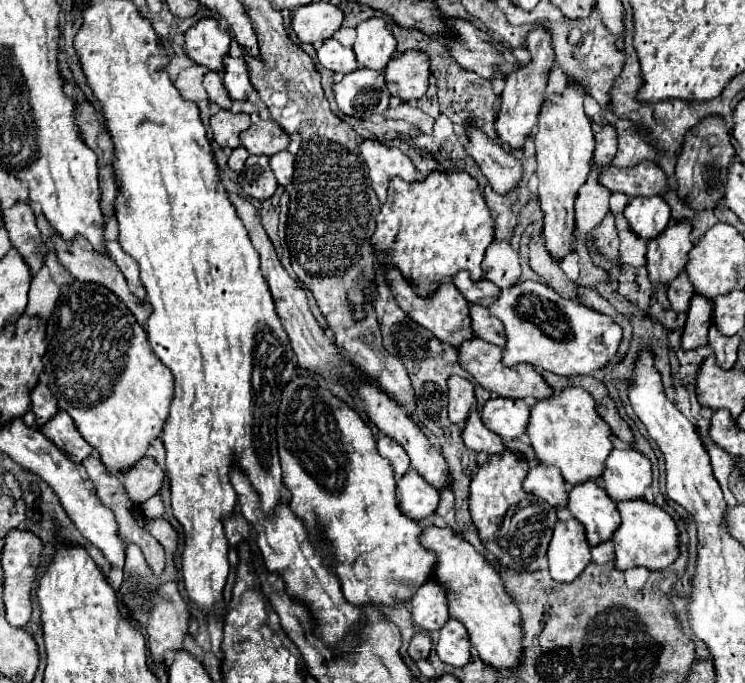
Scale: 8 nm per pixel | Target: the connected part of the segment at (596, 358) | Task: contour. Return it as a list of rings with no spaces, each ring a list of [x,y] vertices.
[[[523,280],[521,284],[501,290],[489,312],[505,326],[507,344],[503,348],[503,364],[513,366],[527,362],[537,370],[549,370],[559,376],[589,374],[613,360],[621,342],[621,328],[613,318],[579,304],[577,300],[561,298],[543,282]]]

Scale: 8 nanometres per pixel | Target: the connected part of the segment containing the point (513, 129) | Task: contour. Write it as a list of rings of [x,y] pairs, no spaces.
[[[537,26],[529,32],[525,48],[529,52],[529,62],[521,64],[517,70],[513,70],[507,76],[507,84],[505,84],[503,94],[501,94],[501,110],[499,110],[499,116],[497,116],[497,122],[495,122],[499,142],[503,142],[503,146],[509,146],[509,148],[521,148],[525,138],[537,126],[537,114],[539,114],[541,104],[545,100],[549,72],[551,72],[553,58],[555,58],[551,34],[543,26]]]

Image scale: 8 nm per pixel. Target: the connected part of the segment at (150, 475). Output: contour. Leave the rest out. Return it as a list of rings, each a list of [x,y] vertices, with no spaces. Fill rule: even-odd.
[[[143,456],[137,466],[131,466],[125,472],[119,472],[121,482],[125,486],[125,492],[135,504],[143,504],[153,494],[159,492],[163,484],[163,470],[157,466],[157,462],[151,456]]]

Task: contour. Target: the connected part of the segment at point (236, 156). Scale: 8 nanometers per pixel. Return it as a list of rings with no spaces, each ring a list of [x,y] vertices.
[[[243,146],[235,148],[235,150],[231,152],[231,156],[229,156],[229,168],[231,168],[233,172],[237,172],[237,174],[239,174],[239,172],[243,170],[243,164],[245,164],[247,156],[249,156],[249,152],[247,152]]]

